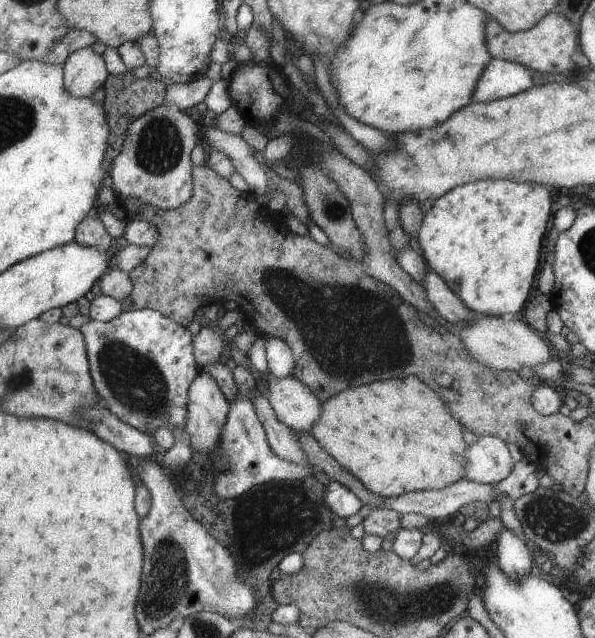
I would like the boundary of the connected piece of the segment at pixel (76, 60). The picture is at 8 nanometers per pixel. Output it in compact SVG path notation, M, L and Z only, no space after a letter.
M88 46L73 53L65 63L65 81L71 95L76 97L94 97L99 87L105 87L105 83L112 75L105 54L100 54L94 47Z

